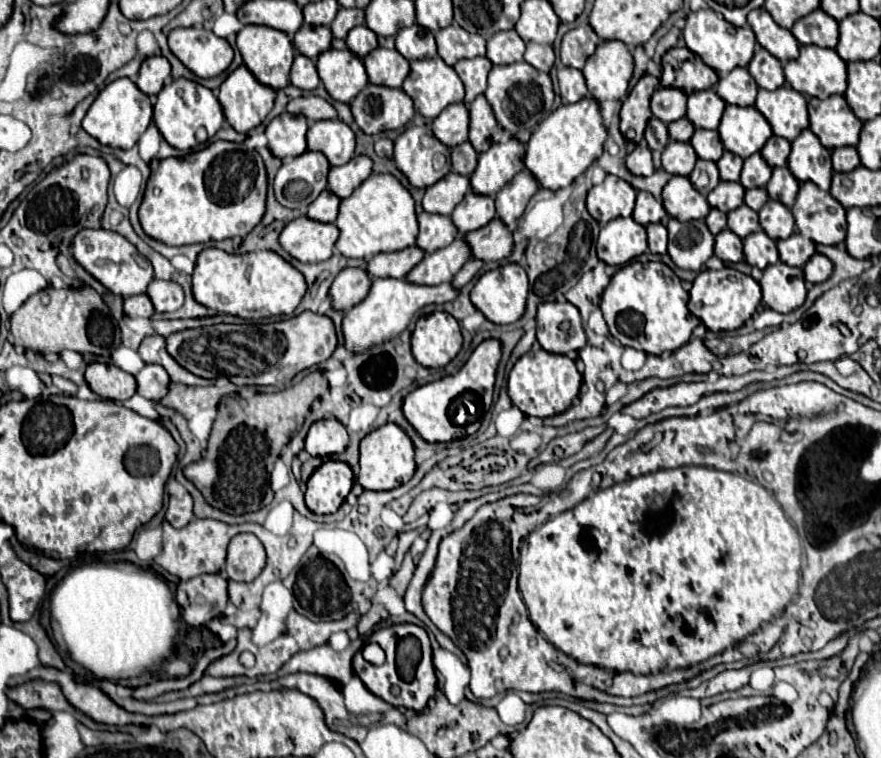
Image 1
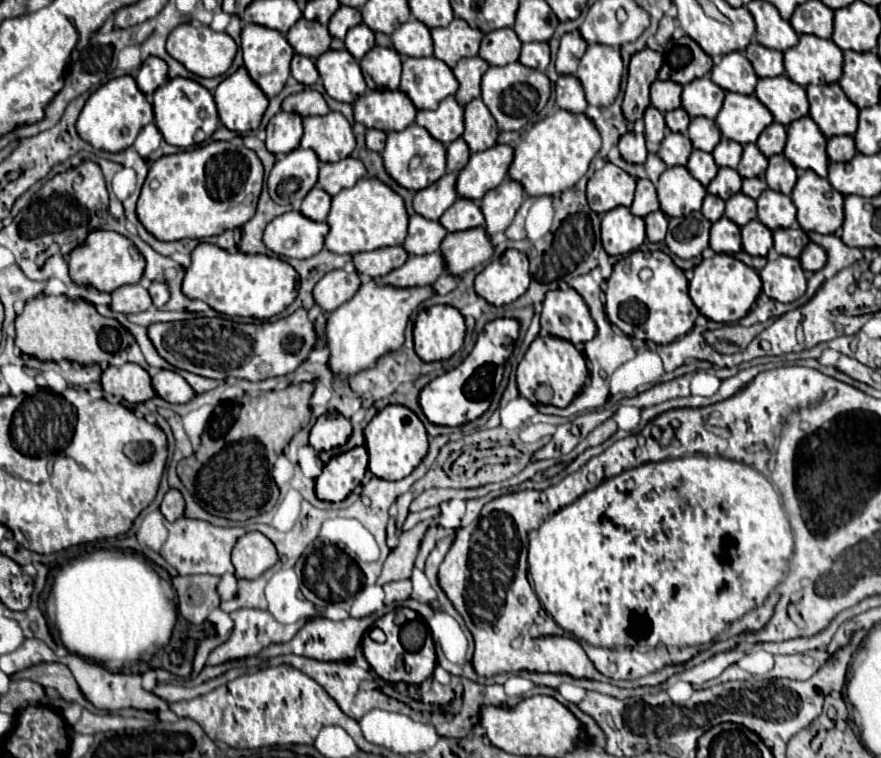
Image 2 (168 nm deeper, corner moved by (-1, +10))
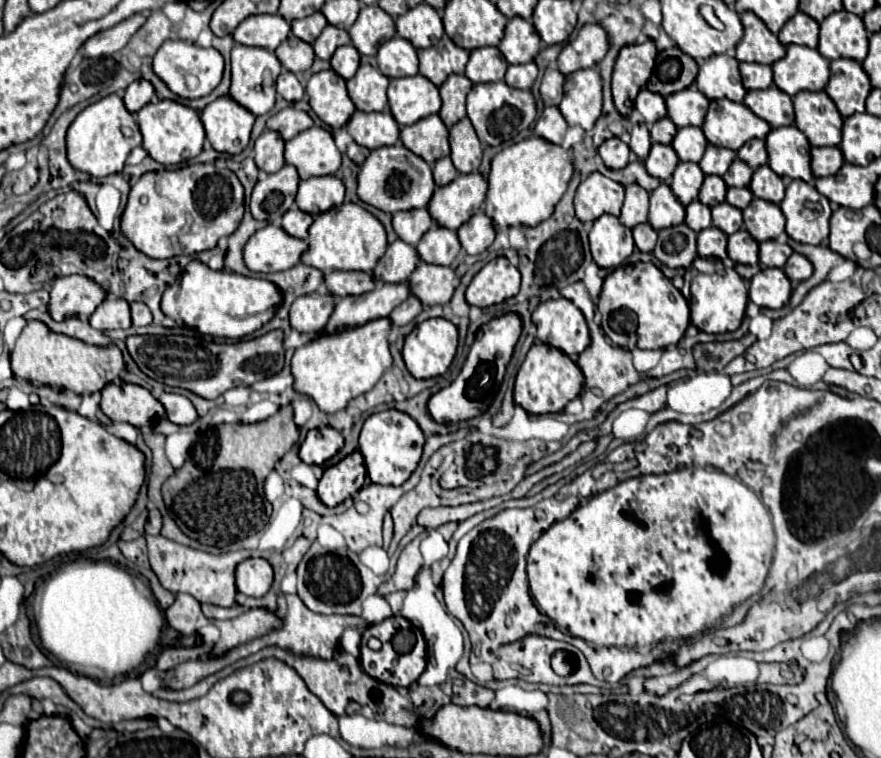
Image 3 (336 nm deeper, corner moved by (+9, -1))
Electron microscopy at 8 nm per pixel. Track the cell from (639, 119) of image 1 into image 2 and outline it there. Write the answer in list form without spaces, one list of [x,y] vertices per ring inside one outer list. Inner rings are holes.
[[[645,47],[643,51],[637,51],[637,55],[631,57],[625,99],[623,99],[623,115],[629,121],[643,119],[645,109],[651,105],[649,87],[657,79],[657,71],[661,63],[663,63],[661,53],[649,47]]]

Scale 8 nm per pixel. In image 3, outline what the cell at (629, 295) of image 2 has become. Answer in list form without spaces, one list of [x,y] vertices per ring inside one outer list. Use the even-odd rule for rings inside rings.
[[[637,262],[637,264],[627,264],[627,266],[619,266],[617,270],[613,270],[603,284],[603,290],[599,294],[597,302],[597,311],[601,312],[601,328],[605,330],[605,334],[611,338],[613,344],[617,346],[625,346],[629,350],[643,348],[643,350],[659,350],[659,348],[667,348],[671,344],[677,344],[687,326],[689,326],[689,306],[687,300],[683,298],[683,294],[671,284],[671,280],[667,280],[663,276],[663,272],[651,264],[651,262]]]

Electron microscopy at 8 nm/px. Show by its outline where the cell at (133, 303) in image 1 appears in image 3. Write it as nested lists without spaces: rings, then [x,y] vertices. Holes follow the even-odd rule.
[[[109,296],[101,302],[101,306],[91,316],[91,326],[97,330],[109,328],[129,328],[131,326],[131,310],[129,302],[123,298]]]

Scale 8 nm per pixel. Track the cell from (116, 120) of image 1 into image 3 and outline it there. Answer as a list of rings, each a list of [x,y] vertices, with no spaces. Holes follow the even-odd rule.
[[[109,94],[93,104],[89,104],[83,112],[77,114],[73,124],[67,130],[67,158],[69,162],[91,176],[107,176],[123,170],[123,164],[129,152],[141,144],[139,124],[133,114],[125,108],[123,100],[117,94]],[[123,128],[131,128],[133,134],[125,136]]]

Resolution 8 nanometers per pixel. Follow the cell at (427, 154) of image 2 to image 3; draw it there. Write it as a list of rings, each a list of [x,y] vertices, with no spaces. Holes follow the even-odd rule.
[[[403,144],[375,148],[359,170],[359,198],[383,212],[425,208],[435,190],[431,166]]]

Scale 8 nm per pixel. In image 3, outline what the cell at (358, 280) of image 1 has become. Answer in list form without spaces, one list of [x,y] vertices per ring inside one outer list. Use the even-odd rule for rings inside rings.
[[[305,294],[299,296],[291,310],[291,326],[305,336],[313,336],[323,330],[335,310],[335,296],[333,294]]]

